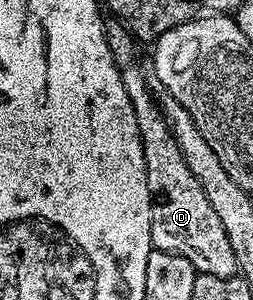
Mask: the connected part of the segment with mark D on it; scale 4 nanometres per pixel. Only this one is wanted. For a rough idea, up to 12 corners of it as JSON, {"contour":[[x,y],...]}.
{"contour":[[139,65],[122,68],[154,250],[236,274],[229,237]]}

